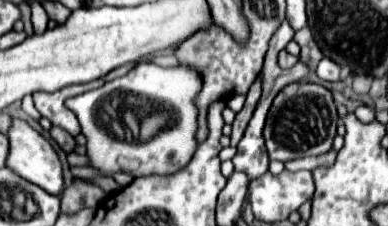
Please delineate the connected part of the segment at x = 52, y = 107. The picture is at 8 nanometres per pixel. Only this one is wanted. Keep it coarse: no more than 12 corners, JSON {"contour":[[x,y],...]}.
{"contour":[[103,80],[67,86],[51,94],[39,91],[33,100],[42,117],[65,128],[81,132],[75,114],[63,102],[75,94],[103,86]]}

